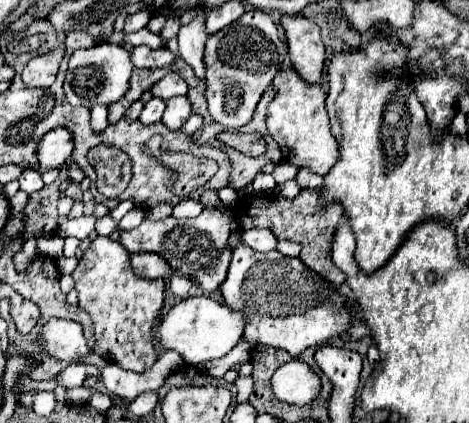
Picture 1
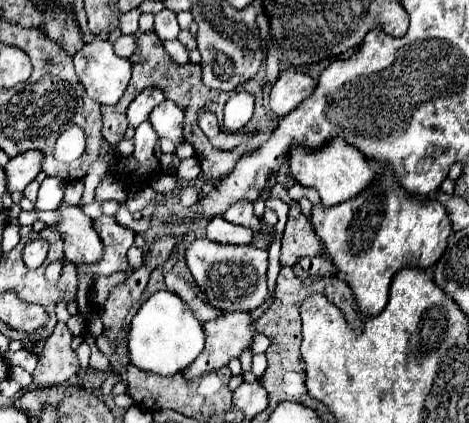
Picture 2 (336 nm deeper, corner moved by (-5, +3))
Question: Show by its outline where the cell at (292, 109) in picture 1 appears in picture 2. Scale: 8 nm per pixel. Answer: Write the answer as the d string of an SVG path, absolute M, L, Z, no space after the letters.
M333 140L331 144L321 148L321 152L303 152L301 148L293 148L289 166L299 184L311 186L319 192L323 206L333 206L333 204L355 198L369 184L373 184L379 172L379 166L375 162L367 160L357 148L351 148L343 140Z

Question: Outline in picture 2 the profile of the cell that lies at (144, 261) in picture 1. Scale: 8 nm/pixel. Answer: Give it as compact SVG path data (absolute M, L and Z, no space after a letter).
M109 216L95 218L93 228L103 242L103 258L94 264L75 264L77 278L79 278L77 304L79 304L79 312L87 320L95 318L95 310L87 304L91 280L95 276L105 276L117 270L127 270L129 268L127 250L133 246L133 238L135 238L135 232L131 228L117 224L117 220Z

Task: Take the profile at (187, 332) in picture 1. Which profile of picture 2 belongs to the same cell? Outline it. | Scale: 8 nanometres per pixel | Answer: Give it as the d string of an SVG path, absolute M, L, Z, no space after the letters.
M155 292L133 316L127 334L129 362L139 370L161 376L185 370L203 350L203 324L193 316L187 304L173 292Z

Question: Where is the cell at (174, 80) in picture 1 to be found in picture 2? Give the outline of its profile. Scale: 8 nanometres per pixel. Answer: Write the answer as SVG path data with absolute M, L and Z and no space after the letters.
M145 88L131 104L129 104L129 110L127 110L127 120L129 120L129 126L137 128L141 122L147 120L149 112L161 104L165 100L163 92L159 92L159 88Z

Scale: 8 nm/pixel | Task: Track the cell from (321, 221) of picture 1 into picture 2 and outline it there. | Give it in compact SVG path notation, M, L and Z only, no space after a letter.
M297 202L289 208L289 220L283 234L283 248L281 248L281 264L293 266L299 262L301 256L317 256L323 252L309 220L301 214Z

